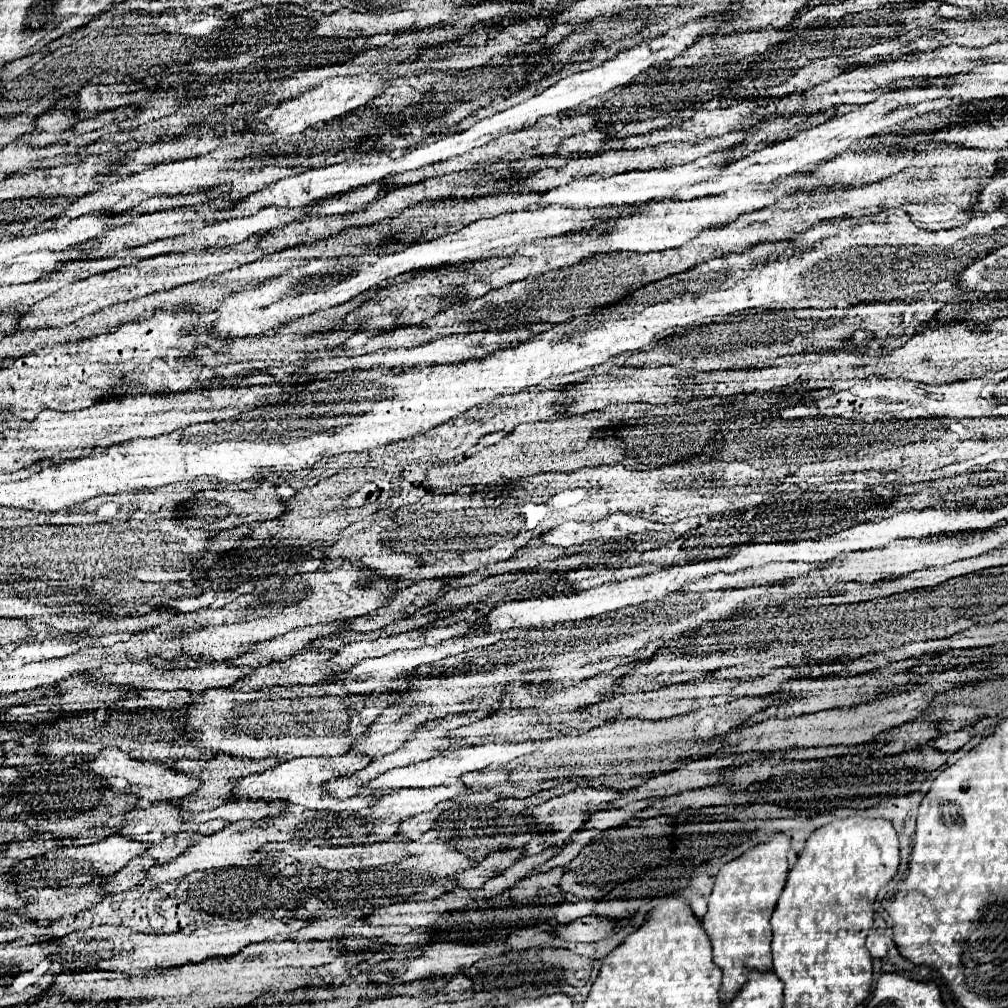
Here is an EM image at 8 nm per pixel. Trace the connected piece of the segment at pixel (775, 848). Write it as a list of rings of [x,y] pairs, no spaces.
[[[776,831],[768,835],[768,841],[758,843],[740,857],[724,863],[716,875],[714,889],[708,897],[708,911],[702,917],[702,925],[712,939],[714,963],[722,969],[719,992],[722,1003],[730,1001],[732,995],[744,986],[744,975],[748,971],[772,969],[770,915],[786,883],[788,851],[790,839],[786,837],[786,833]]]

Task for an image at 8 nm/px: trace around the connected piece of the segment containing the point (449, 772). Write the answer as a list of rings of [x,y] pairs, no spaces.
[[[526,741],[526,743],[510,743],[510,745],[462,747],[462,749],[454,751],[454,753],[448,753],[448,755],[436,755],[432,759],[420,761],[420,763],[414,763],[414,765],[408,765],[408,767],[398,767],[398,769],[386,771],[386,773],[378,775],[376,779],[366,781],[364,787],[368,787],[368,789],[398,789],[398,787],[434,787],[434,785],[444,785],[450,779],[460,777],[462,773],[476,771],[476,769],[484,769],[488,765],[492,765],[492,763],[504,765],[504,763],[508,763],[508,761],[520,757],[520,755],[526,755],[526,753],[534,751],[534,747],[538,747],[538,741],[536,743]]]

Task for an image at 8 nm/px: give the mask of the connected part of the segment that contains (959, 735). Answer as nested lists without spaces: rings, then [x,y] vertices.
[[[960,729],[960,731],[954,731],[954,733],[942,733],[940,737],[936,737],[930,745],[936,747],[938,751],[956,751],[958,747],[962,747],[968,739],[972,737],[970,729]]]

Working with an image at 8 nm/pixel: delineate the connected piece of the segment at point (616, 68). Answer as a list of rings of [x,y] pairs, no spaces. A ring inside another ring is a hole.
[[[712,13],[712,15],[700,17],[700,19],[696,19],[696,21],[690,21],[690,23],[682,25],[682,27],[678,27],[678,29],[670,29],[668,33],[664,33],[664,35],[660,35],[660,37],[656,37],[656,39],[648,39],[648,41],[644,41],[644,43],[640,43],[640,45],[636,45],[636,47],[632,47],[632,49],[628,49],[628,51],[624,51],[624,53],[618,53],[616,57],[612,57],[610,61],[606,61],[604,65],[600,65],[600,67],[596,67],[596,69],[580,71],[574,73],[574,75],[570,75],[570,77],[564,77],[564,79],[560,79],[556,85],[544,89],[540,95],[534,95],[532,99],[526,99],[526,101],[522,101],[522,103],[518,103],[518,105],[514,105],[514,107],[510,107],[510,109],[506,109],[506,111],[502,111],[502,113],[496,113],[496,115],[492,115],[492,117],[488,117],[488,119],[478,121],[476,125],[472,125],[472,127],[468,129],[468,133],[472,133],[474,137],[476,137],[476,133],[482,135],[482,137],[484,137],[482,143],[484,143],[484,141],[490,141],[490,139],[506,133],[506,131],[526,129],[526,127],[534,125],[534,123],[536,123],[540,117],[544,117],[544,115],[556,115],[556,113],[574,109],[574,105],[578,107],[580,103],[588,101],[590,97],[604,95],[617,86],[628,84],[630,79],[636,77],[640,71],[644,71],[644,69],[648,69],[648,67],[652,67],[652,65],[660,65],[662,61],[680,55],[686,47],[690,47],[690,45],[694,43],[694,39],[696,39],[700,33],[706,33],[708,27],[714,27],[714,25],[718,25],[720,21],[722,21],[722,17]]]

